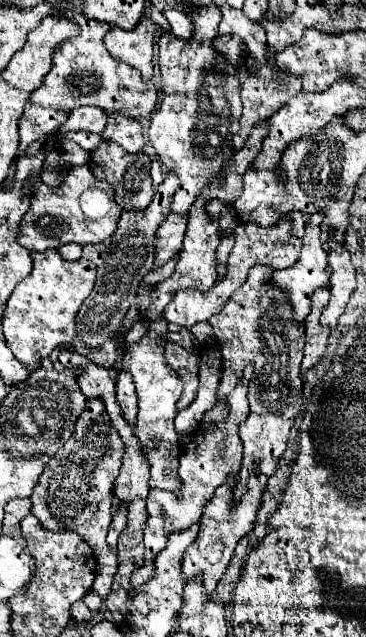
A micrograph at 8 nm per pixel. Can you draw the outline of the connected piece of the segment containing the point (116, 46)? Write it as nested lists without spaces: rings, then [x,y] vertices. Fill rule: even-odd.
[[[142,16],[132,30],[120,30],[112,26],[112,30],[104,38],[104,46],[112,54],[112,58],[118,58],[136,68],[142,74],[142,80],[148,82],[154,74],[152,56],[156,36],[156,24],[148,16]]]

